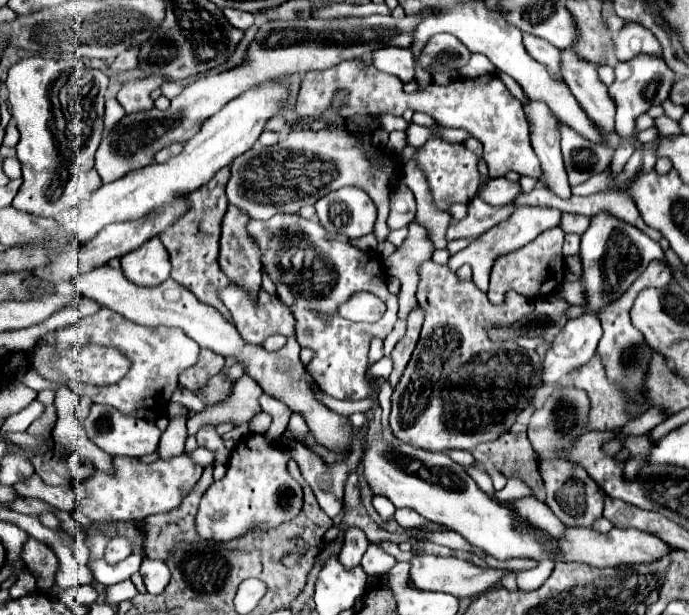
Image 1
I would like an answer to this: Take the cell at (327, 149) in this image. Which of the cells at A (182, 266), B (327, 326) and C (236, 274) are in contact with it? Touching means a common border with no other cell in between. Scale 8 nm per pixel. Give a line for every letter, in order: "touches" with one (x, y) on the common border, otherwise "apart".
A: touches (226, 186)
B: touches (273, 215)
C: touches (240, 209)

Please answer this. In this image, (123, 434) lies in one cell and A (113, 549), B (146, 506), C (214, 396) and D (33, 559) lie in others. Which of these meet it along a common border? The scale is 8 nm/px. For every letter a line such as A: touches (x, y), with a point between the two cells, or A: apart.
A: apart
B: touches (126, 455)
C: apart
D: apart

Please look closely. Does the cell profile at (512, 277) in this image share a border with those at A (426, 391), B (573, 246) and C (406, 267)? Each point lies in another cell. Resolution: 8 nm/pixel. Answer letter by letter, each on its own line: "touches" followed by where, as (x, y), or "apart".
A: touches (504, 296)
B: touches (562, 244)
C: apart

